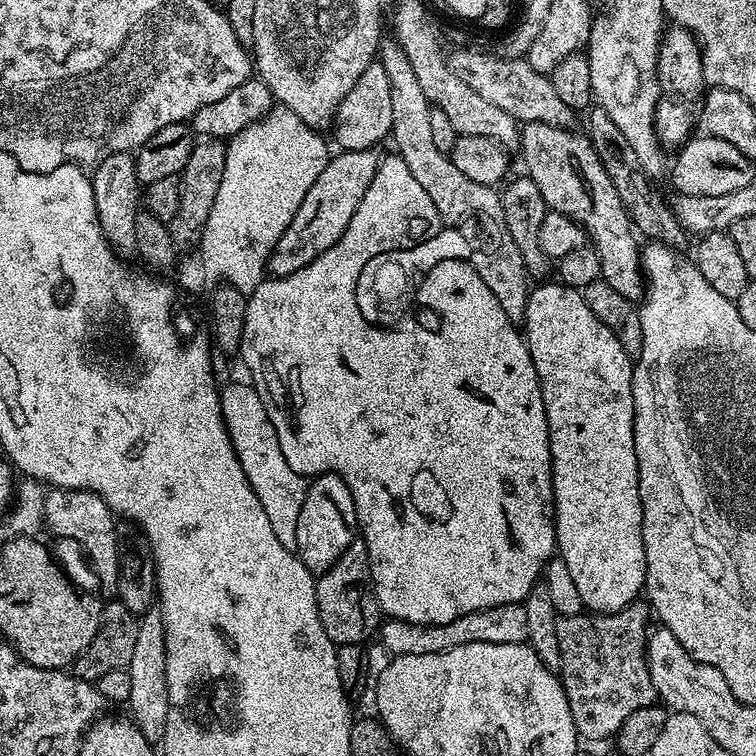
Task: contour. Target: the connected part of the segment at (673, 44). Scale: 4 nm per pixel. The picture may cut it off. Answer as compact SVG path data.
M672 26L661 35L658 71L660 101L656 107L656 137L665 149L676 150L697 131L706 91L700 46L689 29Z

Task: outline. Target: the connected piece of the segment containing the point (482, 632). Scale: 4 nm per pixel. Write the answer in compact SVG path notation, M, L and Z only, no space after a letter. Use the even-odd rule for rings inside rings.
M523 603L490 606L462 614L454 622L445 624L412 623L405 620L387 619L378 630L379 643L392 656L406 654L438 654L454 646L466 646L470 642L494 642L495 644L523 644L528 639L526 610Z

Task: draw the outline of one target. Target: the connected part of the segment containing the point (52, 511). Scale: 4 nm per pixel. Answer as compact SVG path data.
M52 488L45 495L43 527L49 528L54 535L61 536L64 540L73 540L80 544L100 579L99 595L104 598L115 597L118 586L120 544L116 541L116 525L114 514L98 494L77 488Z

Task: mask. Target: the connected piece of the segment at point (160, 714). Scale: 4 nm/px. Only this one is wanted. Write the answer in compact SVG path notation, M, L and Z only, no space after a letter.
M158 610L145 612L138 619L138 638L134 658L127 668L131 679L131 691L127 707L130 707L133 724L142 731L143 737L153 744L164 739L166 718L169 717L170 694L166 682L166 626Z

